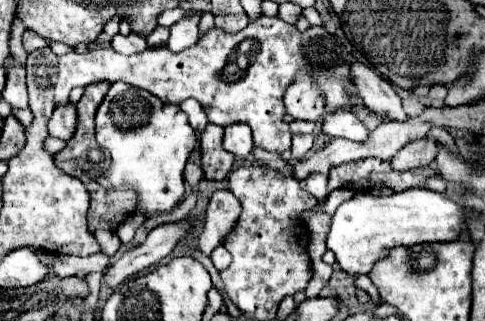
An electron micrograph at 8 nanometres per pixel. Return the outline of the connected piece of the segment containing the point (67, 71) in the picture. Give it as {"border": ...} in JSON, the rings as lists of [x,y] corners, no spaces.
{"border":[[[261,16],[253,22],[249,22],[245,30],[235,32],[235,34],[223,32],[219,28],[211,28],[211,30],[203,32],[199,36],[197,44],[193,48],[187,48],[185,52],[169,52],[169,48],[165,48],[165,46],[147,48],[145,52],[131,54],[131,56],[117,54],[111,48],[91,50],[85,54],[77,54],[71,50],[59,58],[59,78],[55,84],[55,102],[57,104],[69,102],[67,96],[75,86],[85,88],[85,86],[89,86],[93,82],[101,82],[101,80],[109,80],[111,84],[121,80],[125,84],[131,84],[135,88],[143,88],[143,90],[155,94],[157,98],[161,98],[165,102],[173,102],[173,104],[179,104],[187,98],[195,98],[203,106],[203,110],[207,112],[209,122],[213,122],[217,126],[245,122],[253,130],[255,146],[261,146],[269,152],[281,154],[291,148],[289,124],[283,120],[283,116],[287,114],[285,106],[283,106],[283,94],[285,94],[285,88],[295,80],[295,74],[299,70],[307,70],[315,78],[315,82],[323,88],[327,110],[335,112],[339,108],[353,106],[353,96],[345,90],[345,84],[351,82],[349,62],[343,54],[339,56],[337,38],[331,36],[323,26],[319,26],[319,28],[311,26],[307,32],[299,32],[295,26],[283,22],[281,18],[267,18],[267,16]]]}

